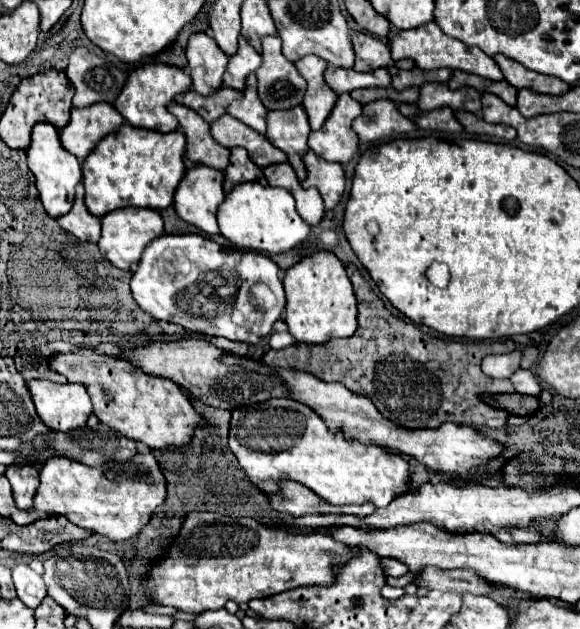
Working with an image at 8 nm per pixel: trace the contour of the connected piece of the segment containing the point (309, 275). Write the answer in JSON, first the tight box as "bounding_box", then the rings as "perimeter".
{"bounding_box":[284,251,358,343],"perimeter":[[[328,251],[304,257],[284,275],[286,325],[300,343],[326,343],[334,337],[352,337],[358,329],[358,303],[342,261]]]}

